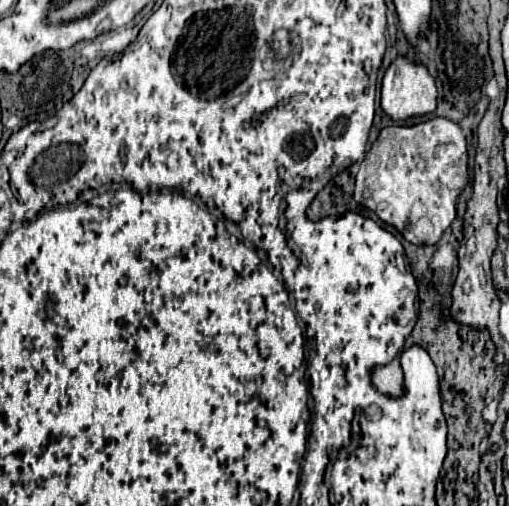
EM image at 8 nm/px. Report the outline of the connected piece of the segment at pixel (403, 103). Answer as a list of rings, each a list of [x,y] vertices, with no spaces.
[[[397,56],[387,68],[381,88],[381,108],[393,120],[405,120],[409,116],[421,116],[433,112],[437,106],[437,86],[425,64],[417,64],[405,56]]]

